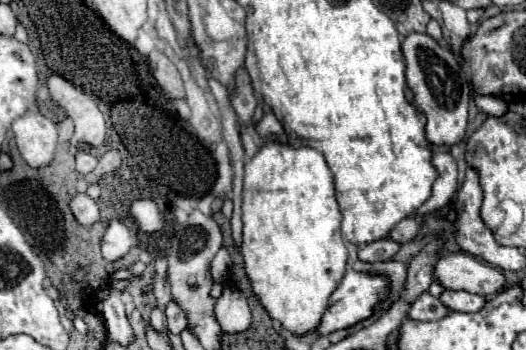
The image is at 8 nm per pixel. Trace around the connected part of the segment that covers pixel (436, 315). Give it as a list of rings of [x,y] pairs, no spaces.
[[[422,293],[412,303],[408,317],[416,319],[416,321],[438,321],[438,319],[446,317],[448,313],[450,313],[450,309],[446,309],[446,305],[442,305],[442,301],[438,297],[432,297],[430,293]]]

